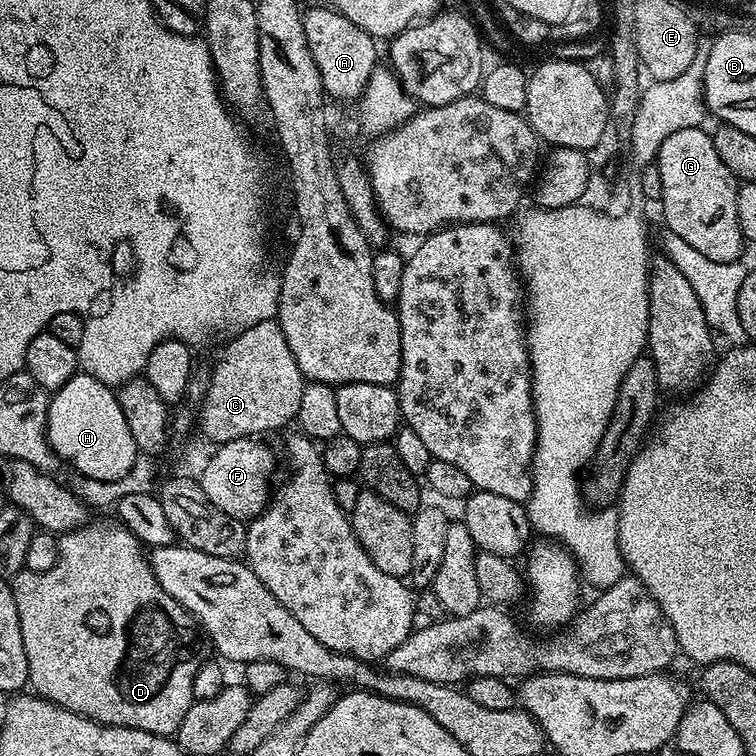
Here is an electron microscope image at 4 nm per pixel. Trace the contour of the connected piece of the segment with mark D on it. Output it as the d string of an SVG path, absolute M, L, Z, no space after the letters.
M115 519L94 520L59 537L58 562L50 570L25 570L11 577L26 650L28 684L35 695L85 720L175 737L186 710L194 706L194 678L206 661L206 637L195 618L162 590L140 540Z

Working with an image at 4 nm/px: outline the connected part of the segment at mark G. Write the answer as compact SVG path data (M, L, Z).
M703 127L678 130L662 142L655 158L655 164L662 174L662 198L658 204L659 207L664 207L664 224L671 235L682 238L686 246L694 246L698 254L706 254L710 262L729 264L740 260L740 251L746 247L744 235L738 226L738 182L730 170L726 170L722 158L718 158L718 150L714 150L711 135L704 131Z

